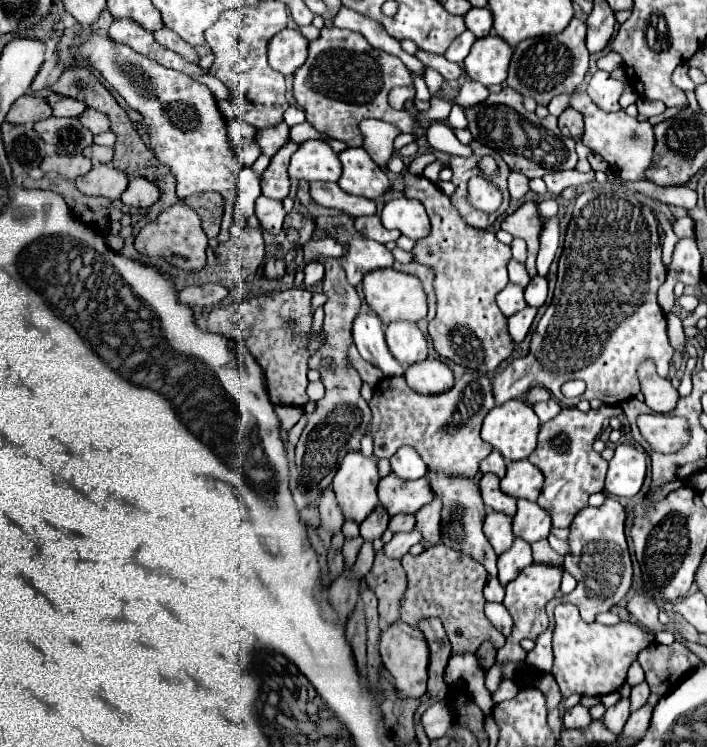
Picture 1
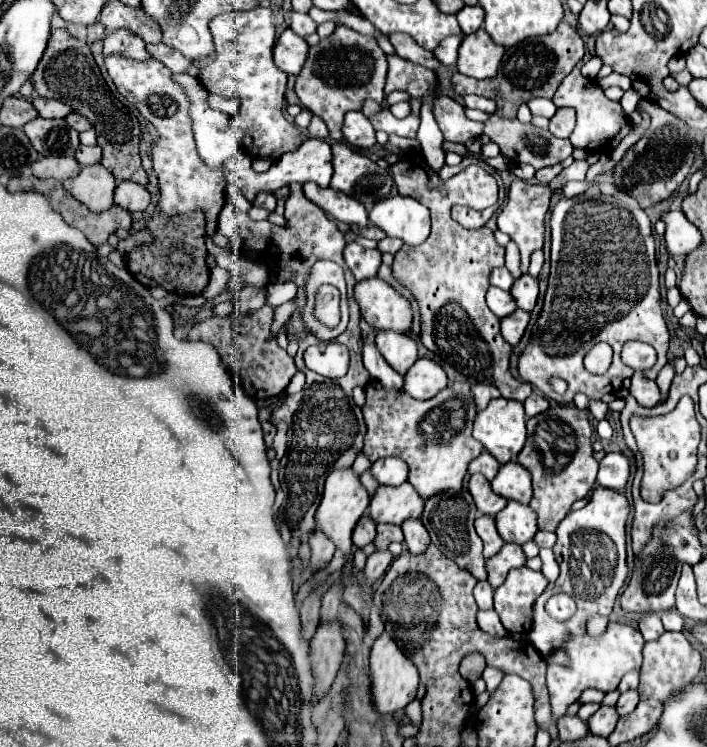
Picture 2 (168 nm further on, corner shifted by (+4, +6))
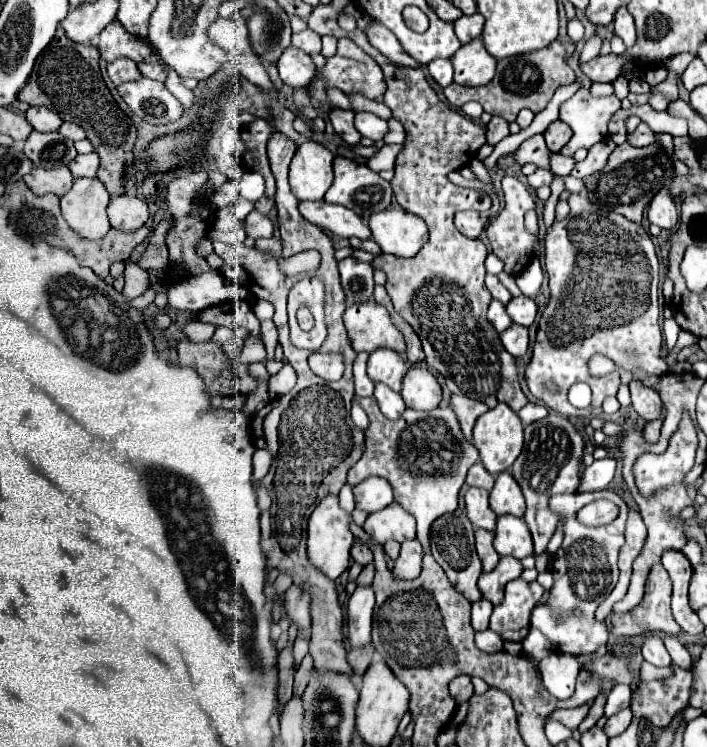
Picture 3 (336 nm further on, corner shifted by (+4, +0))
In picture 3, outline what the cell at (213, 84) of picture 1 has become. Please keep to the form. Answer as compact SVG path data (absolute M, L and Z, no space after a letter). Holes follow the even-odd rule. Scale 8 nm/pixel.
M156 61L156 63L140 63L140 65L138 65L138 69L140 69L140 73L142 73L144 77L156 79L156 81L164 81L164 79L166 79L166 75L168 75L166 65L164 65L164 63L160 63L160 61Z

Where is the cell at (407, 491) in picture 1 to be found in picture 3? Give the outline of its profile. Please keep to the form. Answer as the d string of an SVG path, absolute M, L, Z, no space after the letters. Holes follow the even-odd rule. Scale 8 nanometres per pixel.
M390 503L388 507L368 515L364 531L380 543L386 543L388 539L402 543L404 539L416 537L416 519L400 503Z

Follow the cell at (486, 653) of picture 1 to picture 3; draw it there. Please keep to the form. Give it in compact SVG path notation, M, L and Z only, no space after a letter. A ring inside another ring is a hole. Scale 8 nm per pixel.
M458 675L456 679L452 679L450 695L456 699L456 703L464 703L474 695L474 687L470 679L472 679L470 675Z

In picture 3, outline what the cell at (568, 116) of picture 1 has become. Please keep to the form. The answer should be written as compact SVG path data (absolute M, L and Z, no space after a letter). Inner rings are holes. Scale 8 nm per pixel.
M560 119L554 121L554 123L544 131L546 145L548 145L548 149L554 151L554 153L558 153L558 151L570 141L570 137L572 137L572 129L570 129L566 123L562 123Z

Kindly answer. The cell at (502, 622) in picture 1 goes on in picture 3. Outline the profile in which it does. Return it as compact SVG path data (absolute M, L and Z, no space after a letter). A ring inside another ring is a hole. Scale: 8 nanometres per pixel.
M486 629L486 631L478 631L476 633L476 645L478 645L478 649L482 649L486 653L496 653L496 651L502 649L504 639L496 631Z

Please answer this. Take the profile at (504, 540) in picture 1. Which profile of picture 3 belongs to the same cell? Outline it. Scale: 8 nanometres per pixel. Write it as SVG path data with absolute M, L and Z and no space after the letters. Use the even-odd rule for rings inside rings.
M476 529L476 551L478 551L478 557L482 561L484 571L492 571L496 567L496 563L500 561L500 555L496 553L492 541L494 541L494 533L492 531Z

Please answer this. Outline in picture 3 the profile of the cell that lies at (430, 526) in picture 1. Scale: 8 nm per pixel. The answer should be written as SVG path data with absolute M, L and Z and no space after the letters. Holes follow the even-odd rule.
M418 539L404 541L402 549L400 549L400 557L396 559L392 573L402 579L418 577L422 573L422 557L424 557L424 551L422 551L422 543Z

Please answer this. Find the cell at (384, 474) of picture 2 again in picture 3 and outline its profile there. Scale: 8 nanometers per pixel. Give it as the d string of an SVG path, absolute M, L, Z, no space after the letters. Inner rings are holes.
M368 477L354 487L354 497L356 497L356 507L364 509L366 513L372 513L392 503L394 491L384 477Z

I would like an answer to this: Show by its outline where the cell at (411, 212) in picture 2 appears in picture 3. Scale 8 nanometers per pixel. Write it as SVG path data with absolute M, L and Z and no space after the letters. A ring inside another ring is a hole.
M384 209L368 219L372 239L380 243L382 253L398 257L414 257L428 241L428 227L418 217L404 209Z

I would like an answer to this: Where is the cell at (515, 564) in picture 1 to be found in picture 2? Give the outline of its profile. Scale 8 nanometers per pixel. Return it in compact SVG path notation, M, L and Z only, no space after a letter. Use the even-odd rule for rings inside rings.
M506 543L494 557L486 559L486 571L488 571L488 583L496 589L504 583L510 569L522 567L526 563L526 555L520 545Z

